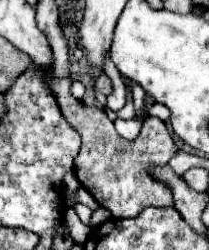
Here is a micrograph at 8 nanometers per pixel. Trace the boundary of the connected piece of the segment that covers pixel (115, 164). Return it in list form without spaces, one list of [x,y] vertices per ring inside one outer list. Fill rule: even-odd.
[[[70,78],[52,80],[52,90],[58,98],[62,116],[82,136],[82,148],[80,148],[80,154],[76,156],[74,172],[76,172],[76,166],[78,166],[78,172],[76,172],[78,180],[98,200],[98,204],[102,208],[110,210],[110,214],[116,216],[116,218],[130,218],[130,216],[140,214],[148,206],[170,208],[174,204],[170,190],[148,174],[150,166],[168,164],[172,154],[178,152],[176,144],[174,144],[174,150],[172,150],[172,136],[170,136],[166,124],[160,118],[148,116],[144,120],[144,126],[142,126],[138,138],[124,140],[114,130],[112,122],[104,114],[104,110],[82,106],[70,94]]]

